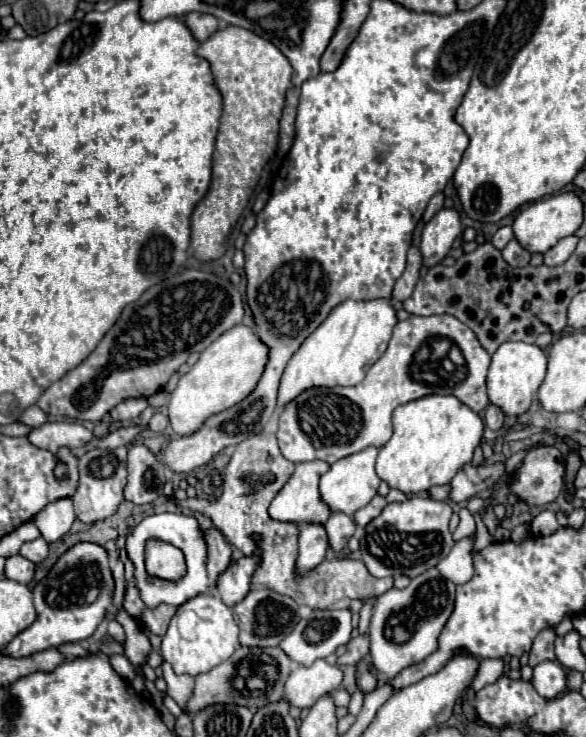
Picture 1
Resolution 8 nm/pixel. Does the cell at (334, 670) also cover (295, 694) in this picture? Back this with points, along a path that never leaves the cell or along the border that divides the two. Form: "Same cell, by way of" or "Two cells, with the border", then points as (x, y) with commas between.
Same cell, by way of (316, 685)

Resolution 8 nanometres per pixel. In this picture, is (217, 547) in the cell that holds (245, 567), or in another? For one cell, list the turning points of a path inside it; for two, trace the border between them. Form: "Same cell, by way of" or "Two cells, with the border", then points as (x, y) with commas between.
Two cells, with the border (216, 593), (216, 579), (218, 579), (220, 573), (224, 572), (225, 568), (228, 567), (228, 565), (233, 561)

